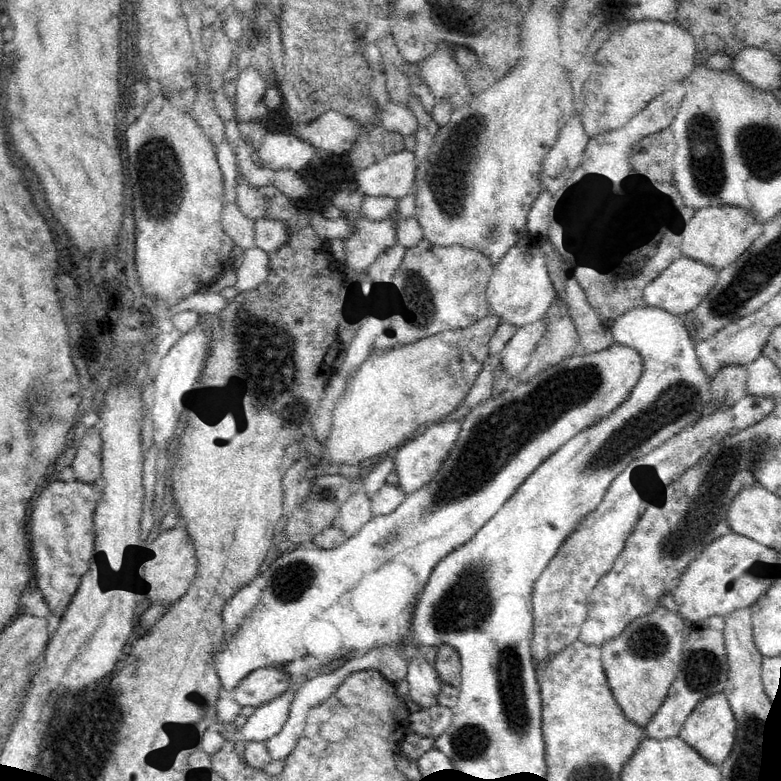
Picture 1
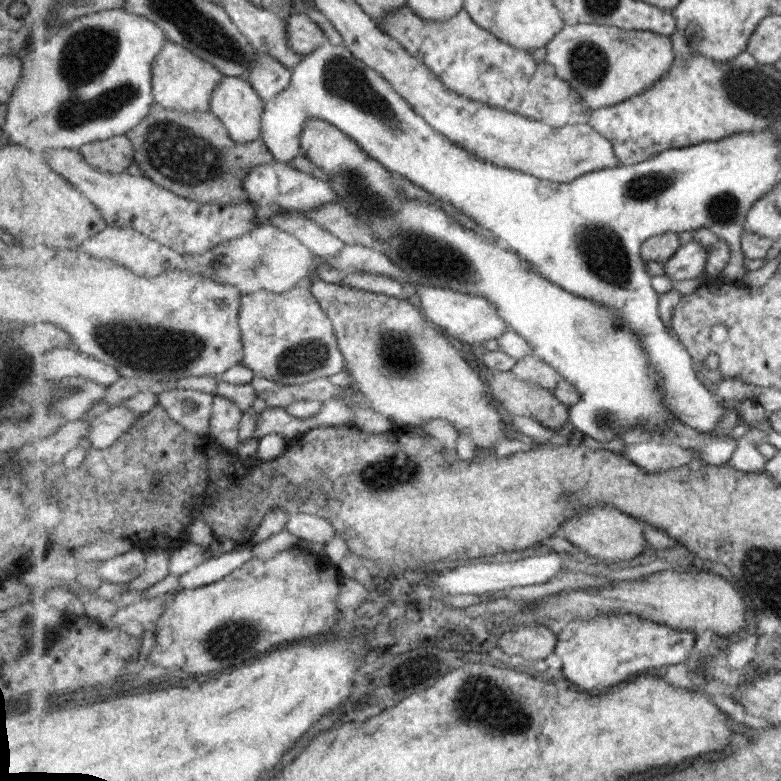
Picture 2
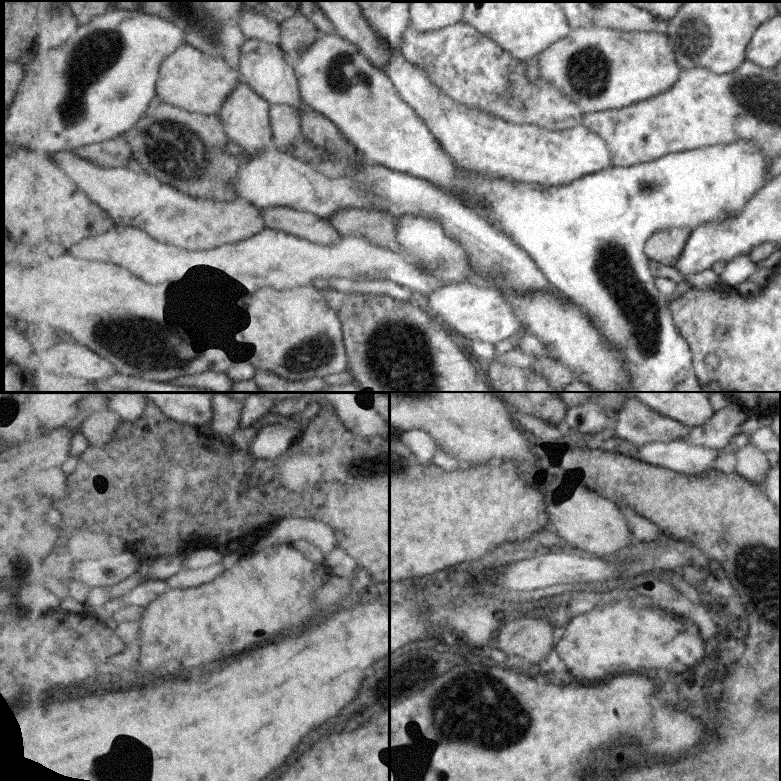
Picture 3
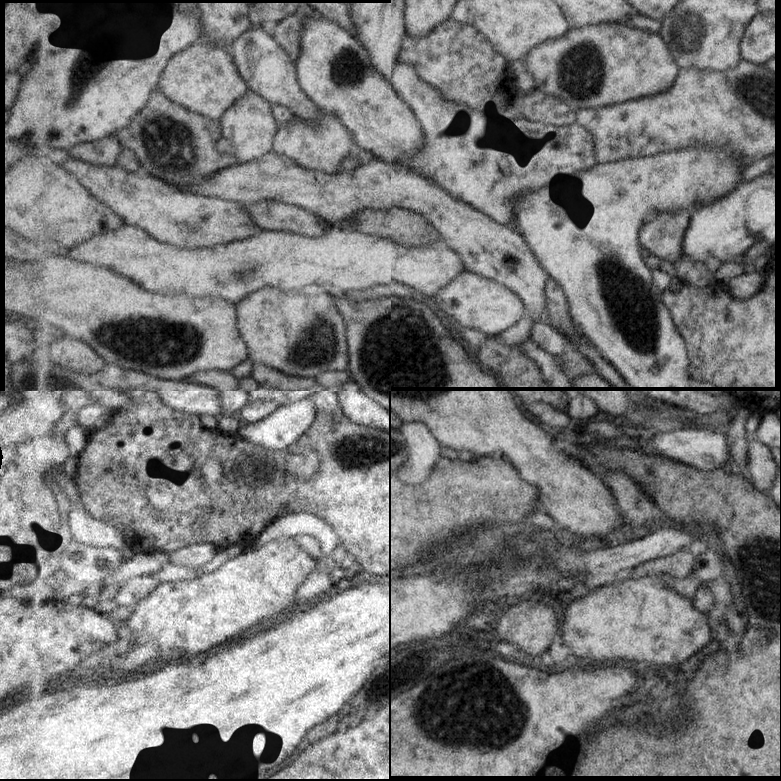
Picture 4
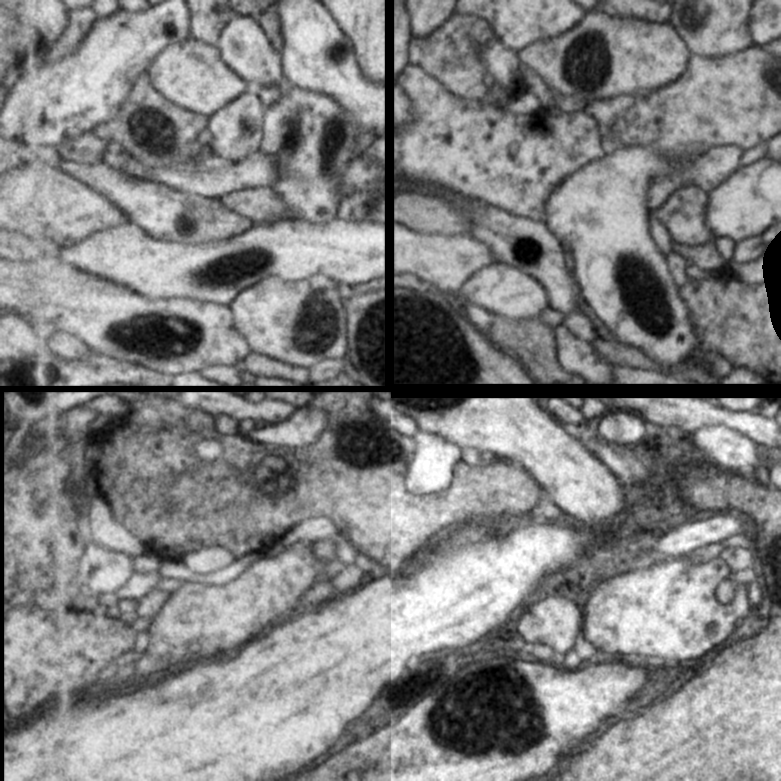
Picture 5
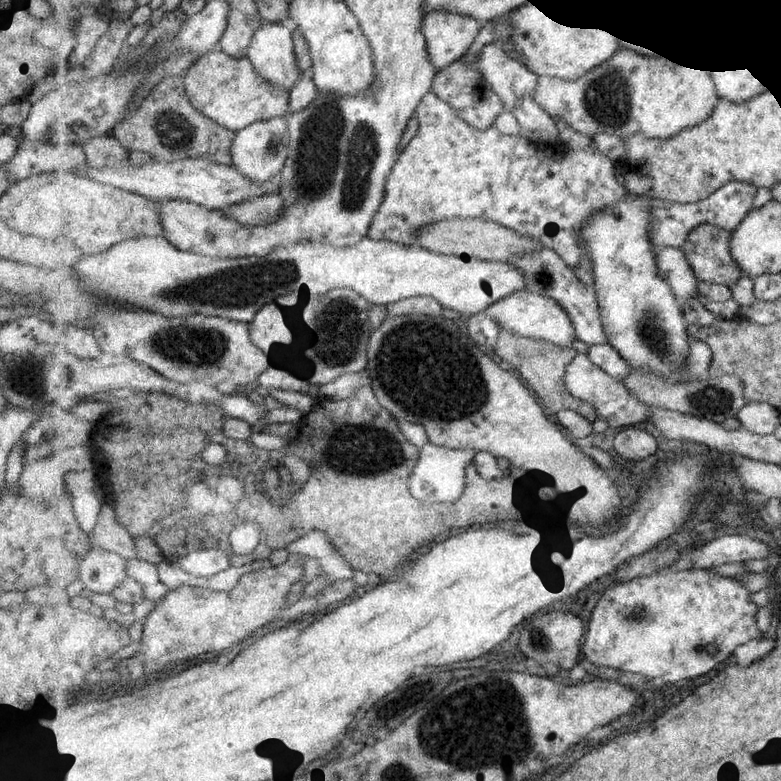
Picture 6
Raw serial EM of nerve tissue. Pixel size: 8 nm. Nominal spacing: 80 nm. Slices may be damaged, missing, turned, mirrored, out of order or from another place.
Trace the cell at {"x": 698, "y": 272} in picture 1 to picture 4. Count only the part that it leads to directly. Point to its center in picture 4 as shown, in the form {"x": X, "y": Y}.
{"x": 251, "y": 124}

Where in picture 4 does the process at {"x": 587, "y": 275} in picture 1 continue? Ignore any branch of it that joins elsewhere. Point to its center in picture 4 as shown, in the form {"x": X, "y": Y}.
{"x": 177, "y": 145}

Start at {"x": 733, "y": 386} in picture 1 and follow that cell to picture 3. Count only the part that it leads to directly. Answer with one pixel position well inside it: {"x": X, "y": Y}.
{"x": 297, "y": 34}

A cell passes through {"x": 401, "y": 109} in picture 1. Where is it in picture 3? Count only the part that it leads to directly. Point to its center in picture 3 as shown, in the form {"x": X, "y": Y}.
{"x": 100, "y": 430}

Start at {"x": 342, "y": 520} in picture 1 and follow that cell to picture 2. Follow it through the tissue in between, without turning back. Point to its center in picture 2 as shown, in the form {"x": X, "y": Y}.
{"x": 534, "y": 370}

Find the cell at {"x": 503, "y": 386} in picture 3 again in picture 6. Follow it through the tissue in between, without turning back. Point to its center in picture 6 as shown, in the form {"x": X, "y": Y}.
{"x": 543, "y": 365}

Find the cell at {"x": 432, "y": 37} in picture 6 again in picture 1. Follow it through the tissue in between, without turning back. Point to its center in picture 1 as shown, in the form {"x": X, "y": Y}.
{"x": 755, "y": 515}

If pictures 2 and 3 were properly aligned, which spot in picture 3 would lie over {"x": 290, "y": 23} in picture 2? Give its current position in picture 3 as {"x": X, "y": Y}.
{"x": 294, "y": 24}

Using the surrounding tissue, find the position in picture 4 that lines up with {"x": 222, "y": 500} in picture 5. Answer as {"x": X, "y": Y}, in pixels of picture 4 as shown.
{"x": 202, "y": 493}

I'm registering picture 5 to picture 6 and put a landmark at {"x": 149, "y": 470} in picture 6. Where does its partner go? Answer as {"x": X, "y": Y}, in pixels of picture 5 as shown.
{"x": 144, "y": 466}

